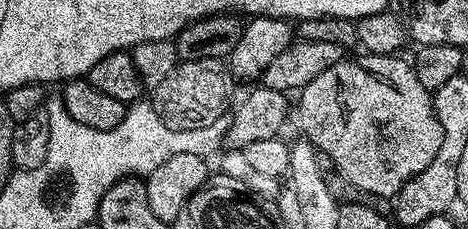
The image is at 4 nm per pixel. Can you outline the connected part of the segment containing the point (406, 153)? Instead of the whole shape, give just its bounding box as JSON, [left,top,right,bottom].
[298,52,443,200]

